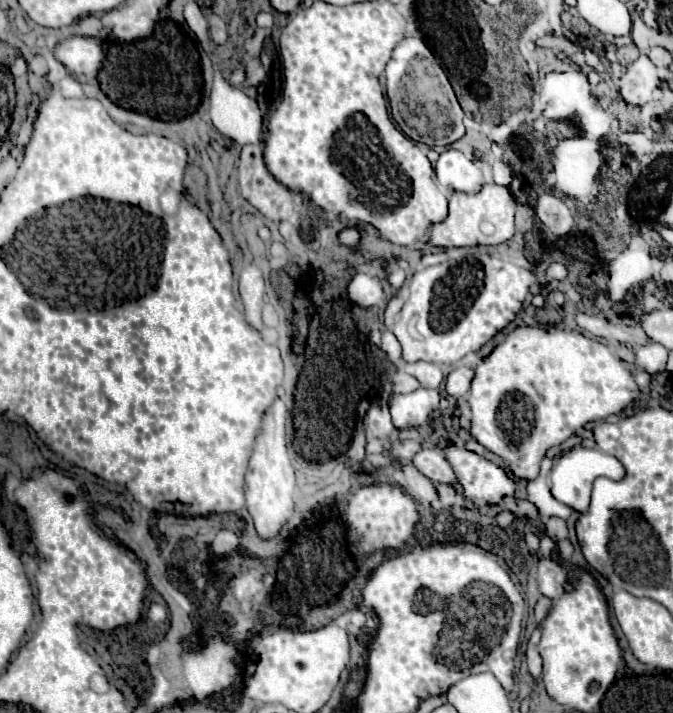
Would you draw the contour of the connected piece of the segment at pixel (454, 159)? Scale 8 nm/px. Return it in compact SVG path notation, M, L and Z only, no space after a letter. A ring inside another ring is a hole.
M448 149L440 153L434 169L436 169L440 185L450 191L478 193L482 189L484 177L480 167L456 149Z

